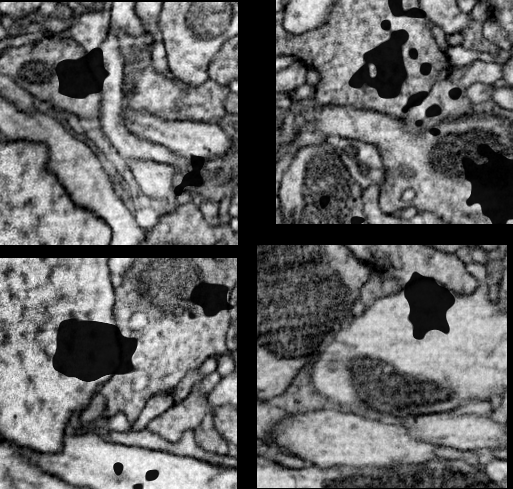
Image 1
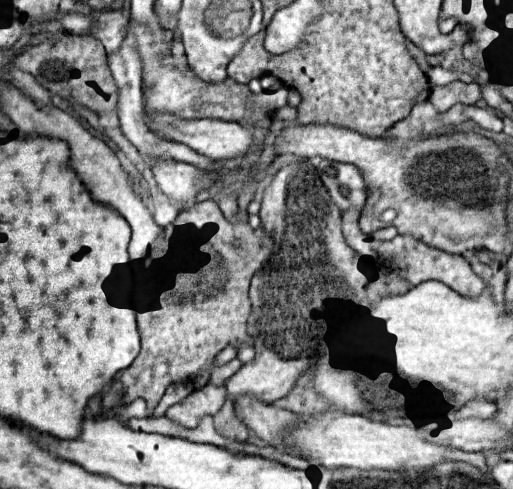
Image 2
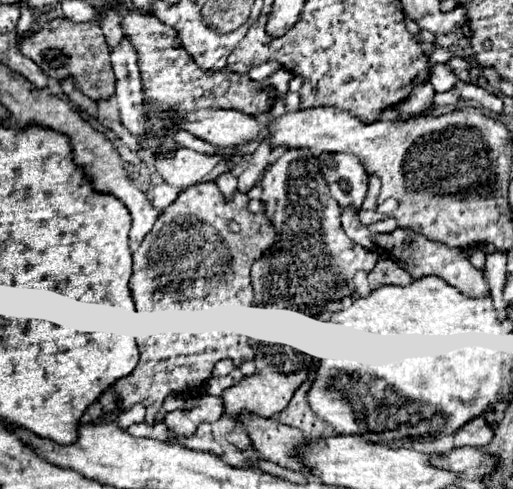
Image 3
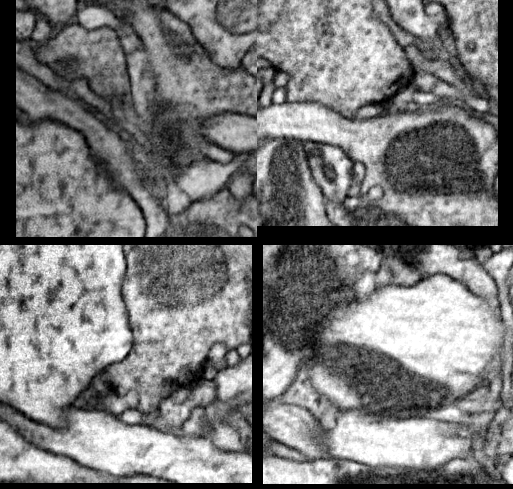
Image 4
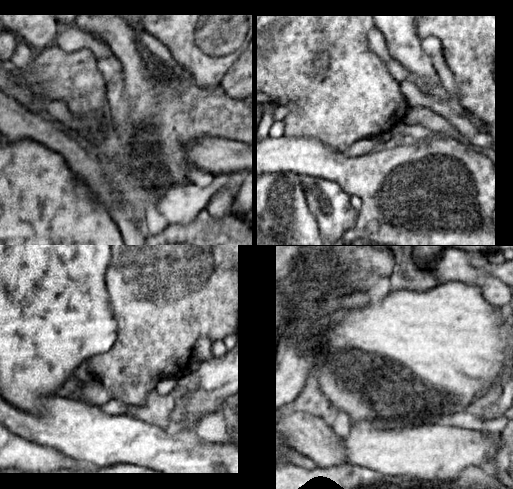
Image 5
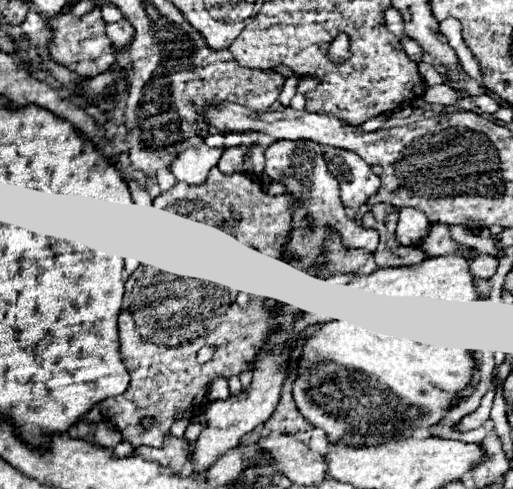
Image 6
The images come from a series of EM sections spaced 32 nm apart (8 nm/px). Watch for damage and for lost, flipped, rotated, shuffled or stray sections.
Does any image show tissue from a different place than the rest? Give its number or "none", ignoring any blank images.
none

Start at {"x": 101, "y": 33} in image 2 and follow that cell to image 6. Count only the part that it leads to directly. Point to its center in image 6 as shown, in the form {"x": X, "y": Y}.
{"x": 121, "y": 33}

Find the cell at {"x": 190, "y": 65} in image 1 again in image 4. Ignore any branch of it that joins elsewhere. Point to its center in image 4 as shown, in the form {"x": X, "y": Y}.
{"x": 198, "y": 9}

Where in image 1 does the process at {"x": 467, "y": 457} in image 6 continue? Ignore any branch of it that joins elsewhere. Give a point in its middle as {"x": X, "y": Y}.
{"x": 324, "y": 438}

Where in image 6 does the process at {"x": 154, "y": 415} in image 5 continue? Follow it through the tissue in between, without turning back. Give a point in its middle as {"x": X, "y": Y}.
{"x": 175, "y": 454}

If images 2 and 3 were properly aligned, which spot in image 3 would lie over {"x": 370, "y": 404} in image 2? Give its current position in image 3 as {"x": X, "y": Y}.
{"x": 369, "y": 425}

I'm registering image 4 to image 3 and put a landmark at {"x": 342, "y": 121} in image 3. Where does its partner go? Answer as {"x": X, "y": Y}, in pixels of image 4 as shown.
{"x": 327, "y": 116}

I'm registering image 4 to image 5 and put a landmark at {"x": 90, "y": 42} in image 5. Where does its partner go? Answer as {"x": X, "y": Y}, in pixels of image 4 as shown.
{"x": 111, "y": 19}

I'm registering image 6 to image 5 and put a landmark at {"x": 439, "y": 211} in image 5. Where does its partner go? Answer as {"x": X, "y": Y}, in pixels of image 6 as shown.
{"x": 461, "y": 177}

